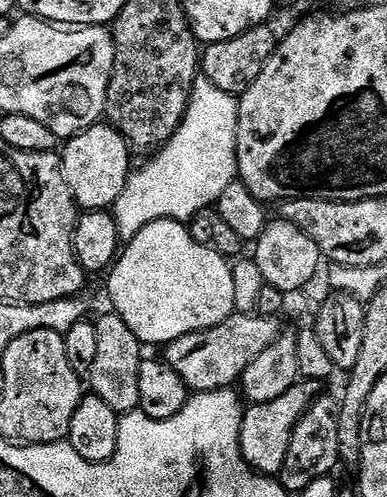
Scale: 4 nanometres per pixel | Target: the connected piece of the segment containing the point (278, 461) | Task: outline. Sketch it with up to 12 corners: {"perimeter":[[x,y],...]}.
{"perimeter":[[293,385],[242,414],[242,457],[281,474],[296,423],[315,386]]}

